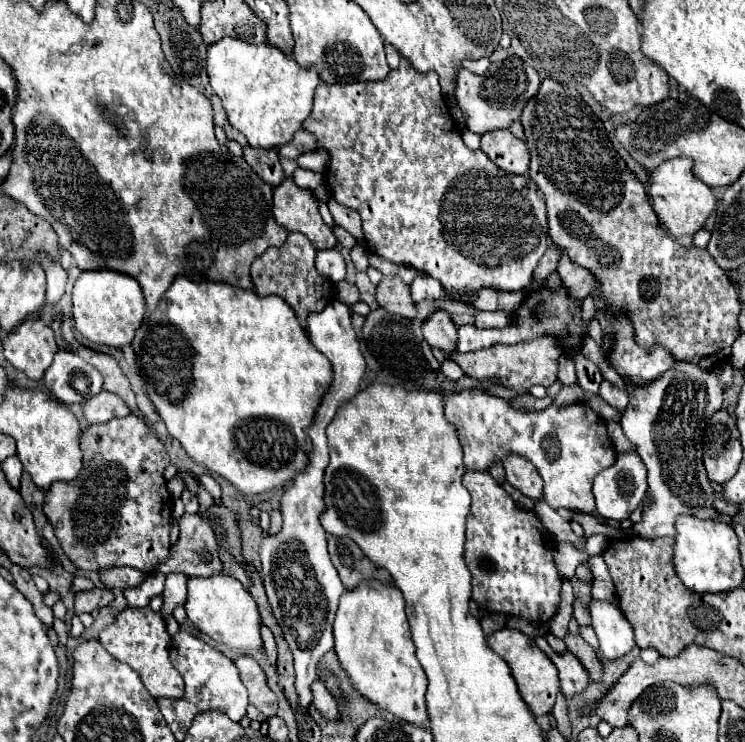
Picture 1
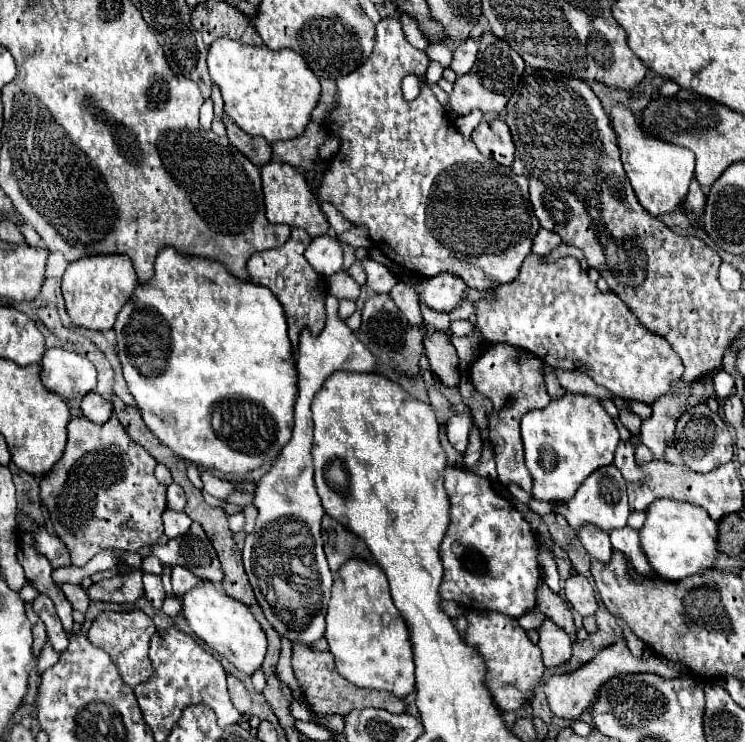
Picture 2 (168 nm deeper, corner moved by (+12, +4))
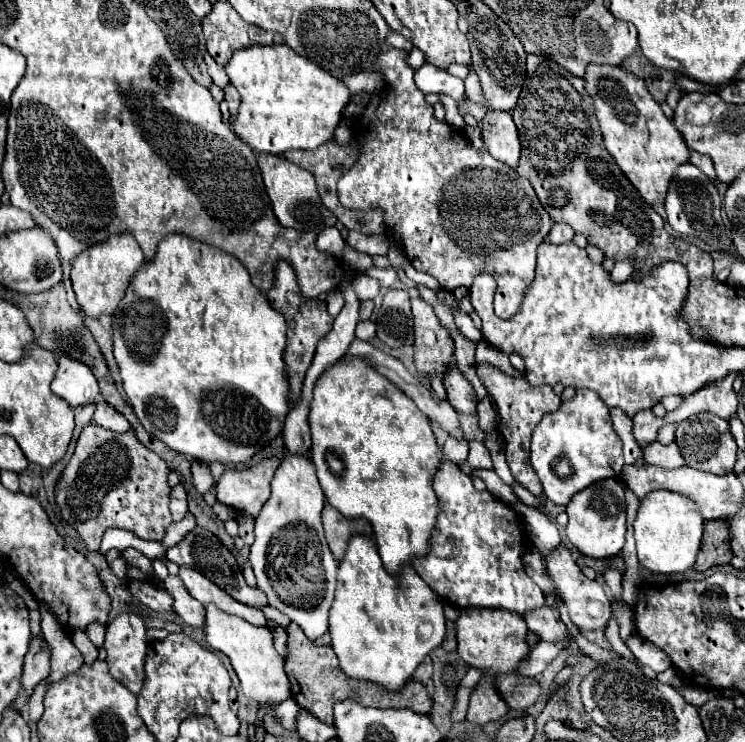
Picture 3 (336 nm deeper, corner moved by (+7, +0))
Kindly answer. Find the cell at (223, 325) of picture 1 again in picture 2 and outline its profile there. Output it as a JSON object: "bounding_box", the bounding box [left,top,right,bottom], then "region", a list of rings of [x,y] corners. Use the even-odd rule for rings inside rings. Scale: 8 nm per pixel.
{"bounding_box":[114,247,298,475],"region":[[[164,247],[156,257],[154,277],[146,283],[138,283],[132,297],[120,309],[116,323],[114,323],[114,333],[116,333],[116,349],[118,349],[120,363],[122,363],[124,379],[140,409],[140,415],[142,415],[146,427],[178,457],[198,463],[204,469],[244,475],[244,473],[260,467],[266,459],[276,459],[280,455],[282,447],[290,441],[292,425],[294,425],[294,421],[292,421],[294,403],[296,403],[296,395],[298,395],[298,385],[296,385],[298,377],[296,377],[296,367],[294,367],[292,345],[288,339],[284,309],[278,303],[278,299],[272,295],[272,291],[268,291],[268,287],[260,287],[250,281],[236,279],[228,269],[224,269],[224,265],[220,261],[198,259],[194,255],[180,255],[172,247],[170,249]]]}

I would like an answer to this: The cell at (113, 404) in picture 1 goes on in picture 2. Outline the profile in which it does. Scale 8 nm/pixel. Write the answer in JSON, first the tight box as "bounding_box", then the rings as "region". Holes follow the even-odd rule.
{"bounding_box":[82,393,112,423],"region":[[[88,393],[82,399],[82,413],[86,415],[86,419],[94,421],[94,423],[106,423],[112,417],[112,405],[110,401],[106,401],[104,397],[100,397],[98,393]]]}

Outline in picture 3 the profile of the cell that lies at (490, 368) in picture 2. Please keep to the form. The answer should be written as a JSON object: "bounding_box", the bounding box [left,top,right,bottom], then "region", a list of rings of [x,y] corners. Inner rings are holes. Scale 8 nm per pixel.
{"bounding_box":[477,363,561,495],"region":[[[477,363],[477,377],[481,379],[481,383],[485,385],[485,389],[489,391],[497,413],[501,415],[497,431],[503,437],[505,443],[505,457],[507,457],[507,465],[515,477],[515,481],[519,485],[523,485],[525,489],[529,489],[533,495],[541,495],[541,483],[537,473],[533,471],[531,463],[529,463],[529,445],[531,445],[531,433],[535,429],[535,425],[543,419],[543,415],[555,411],[561,405],[559,395],[553,391],[553,387],[549,385],[531,385],[531,383],[517,383],[515,377],[505,375],[503,371],[499,371],[497,367],[489,365],[489,363]]]}

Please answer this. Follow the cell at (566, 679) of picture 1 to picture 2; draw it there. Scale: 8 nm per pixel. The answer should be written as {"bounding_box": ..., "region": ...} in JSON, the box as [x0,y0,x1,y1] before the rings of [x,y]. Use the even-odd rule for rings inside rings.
{"bounding_box":[538,617,572,669],"region":[[[546,617],[544,623],[538,627],[538,633],[540,633],[538,647],[542,651],[542,659],[548,669],[558,667],[570,659],[572,639],[568,637],[568,633],[562,627],[556,627],[556,623],[552,623]]]}

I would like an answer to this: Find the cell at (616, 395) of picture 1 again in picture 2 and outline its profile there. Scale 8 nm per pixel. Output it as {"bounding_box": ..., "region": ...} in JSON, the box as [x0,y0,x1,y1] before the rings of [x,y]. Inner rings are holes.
{"bounding_box":[620,411,642,437],"region":[[[620,411],[620,423],[632,433],[632,437],[640,435],[640,425],[642,425],[642,419],[636,415],[636,413],[630,413],[630,411]]]}

